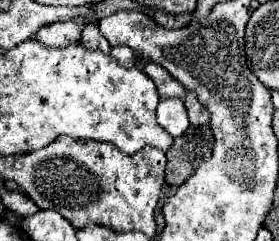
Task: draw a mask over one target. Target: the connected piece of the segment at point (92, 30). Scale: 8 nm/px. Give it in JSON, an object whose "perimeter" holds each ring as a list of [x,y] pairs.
{"perimeter":[[[90,22],[90,24],[86,24],[86,26],[82,28],[80,44],[82,44],[86,50],[100,50],[100,52],[104,52],[104,54],[108,54],[108,52],[112,50],[112,46],[108,44],[108,40],[100,34],[96,22]]]}

